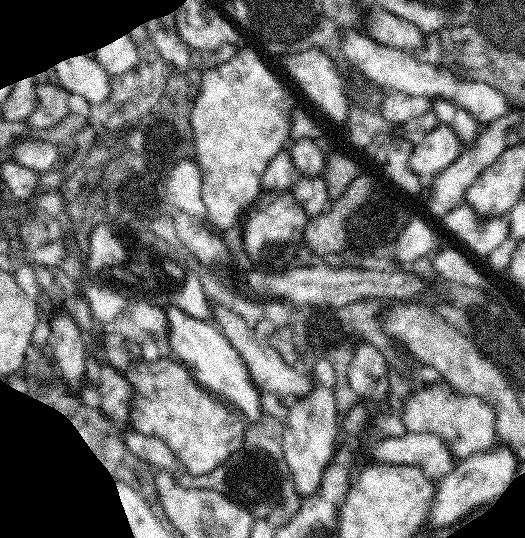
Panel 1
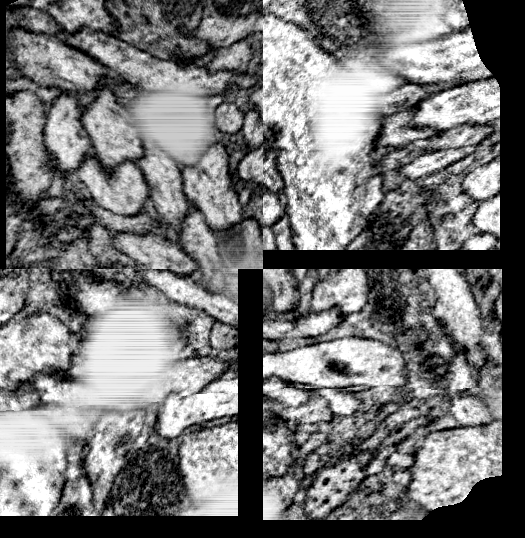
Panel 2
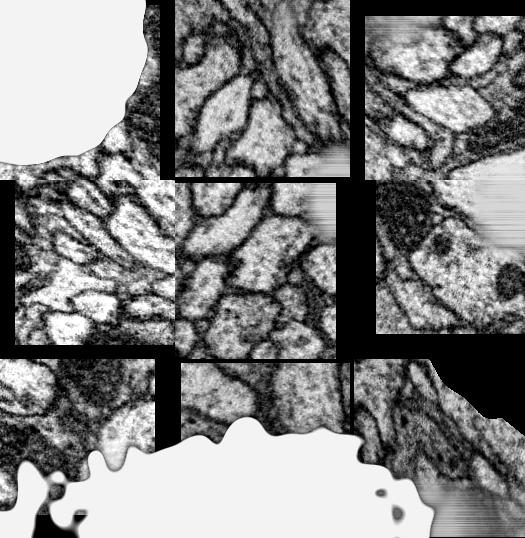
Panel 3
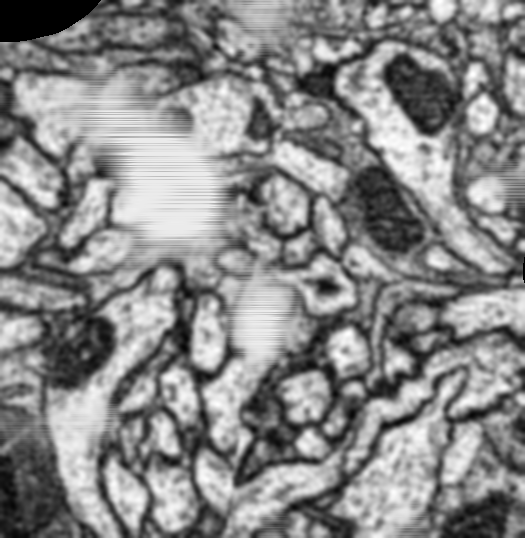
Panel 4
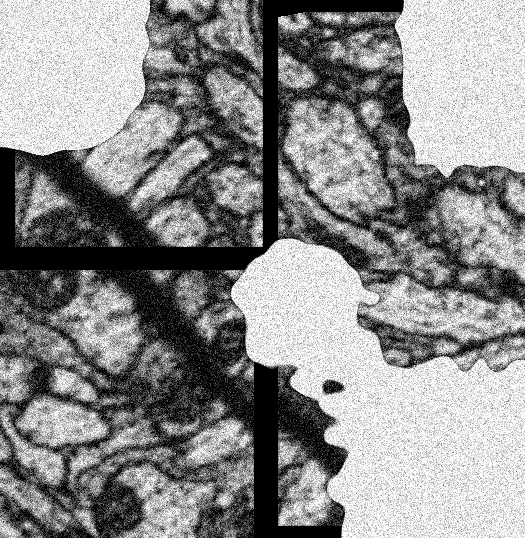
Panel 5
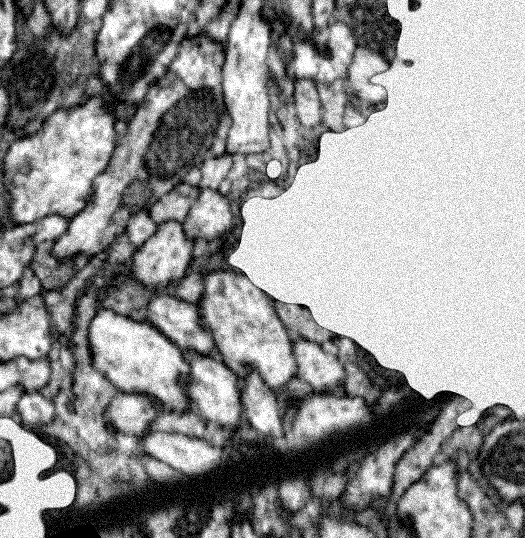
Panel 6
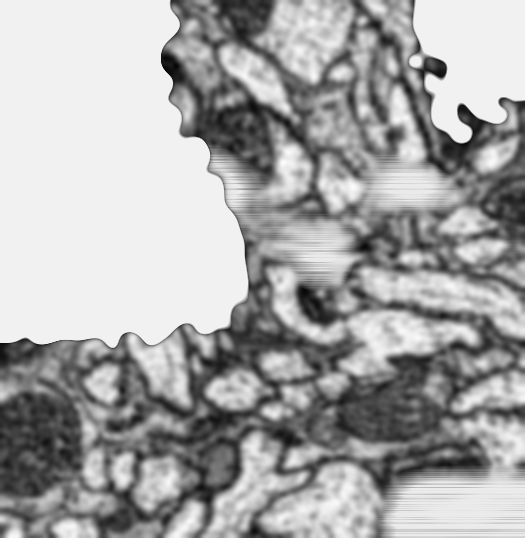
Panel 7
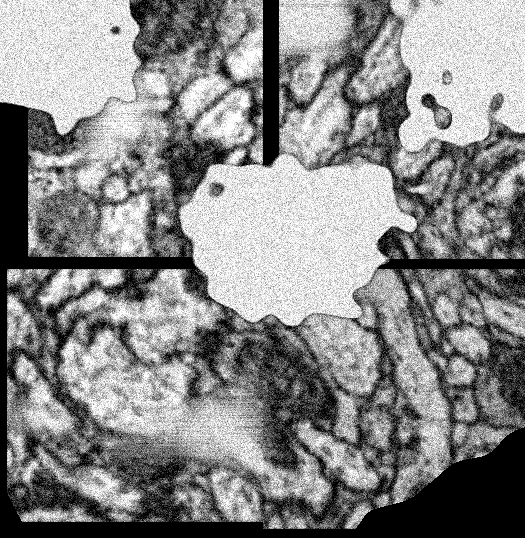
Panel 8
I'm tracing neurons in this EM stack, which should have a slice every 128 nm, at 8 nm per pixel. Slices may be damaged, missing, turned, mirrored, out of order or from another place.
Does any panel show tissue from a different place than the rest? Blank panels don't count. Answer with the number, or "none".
none

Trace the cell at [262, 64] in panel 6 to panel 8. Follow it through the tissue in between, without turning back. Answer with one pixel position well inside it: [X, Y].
[350, 352]

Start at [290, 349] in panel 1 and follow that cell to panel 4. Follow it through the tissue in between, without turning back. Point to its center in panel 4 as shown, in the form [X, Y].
[238, 261]

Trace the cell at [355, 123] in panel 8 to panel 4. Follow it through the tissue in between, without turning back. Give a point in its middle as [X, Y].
[208, 326]

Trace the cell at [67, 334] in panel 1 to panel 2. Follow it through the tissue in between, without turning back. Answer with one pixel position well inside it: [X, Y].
[336, 482]

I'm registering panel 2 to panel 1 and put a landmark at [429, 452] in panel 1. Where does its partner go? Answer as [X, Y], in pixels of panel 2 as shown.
[40, 372]

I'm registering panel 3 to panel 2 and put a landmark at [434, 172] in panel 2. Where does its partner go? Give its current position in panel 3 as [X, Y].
[91, 263]

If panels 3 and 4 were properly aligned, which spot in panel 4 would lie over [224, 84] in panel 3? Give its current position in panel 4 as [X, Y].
[121, 533]

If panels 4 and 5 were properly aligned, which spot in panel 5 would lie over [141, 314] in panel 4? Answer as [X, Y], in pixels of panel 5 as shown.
[93, 304]

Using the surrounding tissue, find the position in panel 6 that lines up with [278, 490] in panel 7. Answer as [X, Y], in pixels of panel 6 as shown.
[48, 231]

